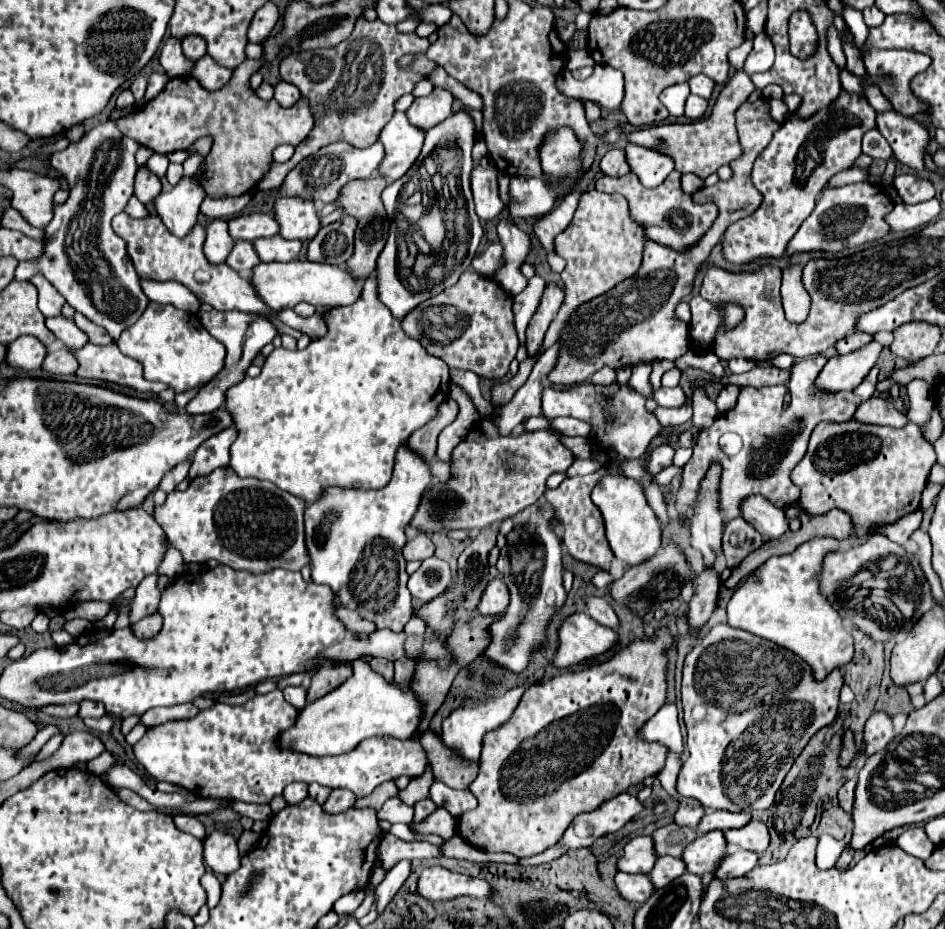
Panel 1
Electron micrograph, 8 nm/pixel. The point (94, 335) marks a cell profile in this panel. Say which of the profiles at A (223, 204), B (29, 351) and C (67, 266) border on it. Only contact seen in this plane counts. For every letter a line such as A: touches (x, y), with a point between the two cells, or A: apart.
A: apart
B: apart
C: touches (96, 324)

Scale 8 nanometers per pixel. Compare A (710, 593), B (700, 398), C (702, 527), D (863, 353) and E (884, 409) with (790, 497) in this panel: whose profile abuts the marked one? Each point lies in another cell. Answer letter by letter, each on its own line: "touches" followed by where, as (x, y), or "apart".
A: apart
B: touches (711, 425)
C: touches (717, 492)
D: touches (837, 391)
E: touches (862, 403)

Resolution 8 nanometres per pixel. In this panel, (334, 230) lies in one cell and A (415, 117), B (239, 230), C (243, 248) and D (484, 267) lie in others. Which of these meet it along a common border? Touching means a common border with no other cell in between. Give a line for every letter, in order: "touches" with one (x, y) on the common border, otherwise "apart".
A: apart
B: apart
C: apart
D: apart

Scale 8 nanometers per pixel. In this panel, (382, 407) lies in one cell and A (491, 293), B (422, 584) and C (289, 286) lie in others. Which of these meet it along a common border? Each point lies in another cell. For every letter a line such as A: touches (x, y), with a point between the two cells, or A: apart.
A: touches (424, 347)
B: apart
C: touches (349, 303)

